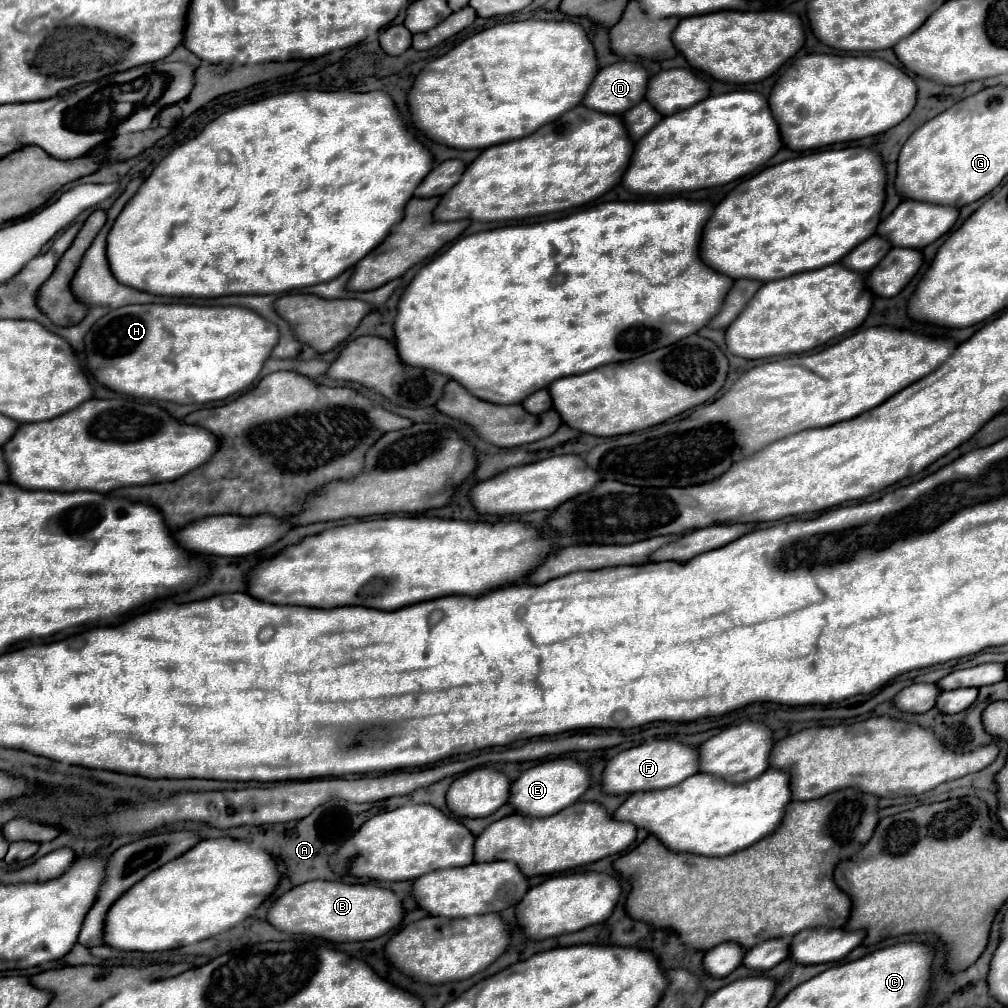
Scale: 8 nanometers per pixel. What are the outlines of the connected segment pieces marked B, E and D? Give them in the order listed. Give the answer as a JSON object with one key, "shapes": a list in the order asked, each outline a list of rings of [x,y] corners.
{"shapes":[[[[320,879],[292,887],[288,893],[278,897],[268,911],[268,921],[280,931],[322,937],[326,941],[336,943],[376,939],[398,927],[402,919],[404,919],[402,899],[386,887],[342,883],[342,881],[320,881]]],[[[550,759],[542,761],[530,769],[526,769],[510,789],[510,805],[516,807],[518,813],[530,815],[530,817],[548,817],[554,815],[572,803],[576,803],[592,785],[592,775],[586,765],[578,763],[576,759]]],[[[632,61],[602,67],[584,97],[584,105],[594,111],[622,115],[646,97],[648,79],[648,71]]]]}

